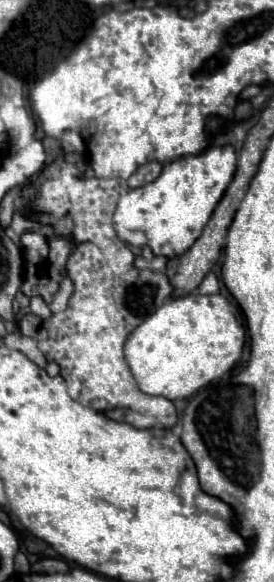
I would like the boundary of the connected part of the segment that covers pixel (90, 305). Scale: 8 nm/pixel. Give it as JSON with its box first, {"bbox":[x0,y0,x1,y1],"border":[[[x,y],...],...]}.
{"bbox":[37,242,177,428],"border":[[[81,242],[67,260],[67,276],[75,288],[67,302],[67,310],[55,314],[57,320],[45,320],[37,344],[49,362],[61,366],[61,376],[69,386],[69,394],[83,406],[91,406],[99,412],[129,408],[155,416],[163,428],[173,428],[177,422],[173,402],[161,396],[143,394],[123,356],[127,334],[131,334],[151,310],[159,308],[165,290],[173,290],[167,274],[151,268],[131,268],[127,274],[115,276],[101,250],[93,242]]]}

